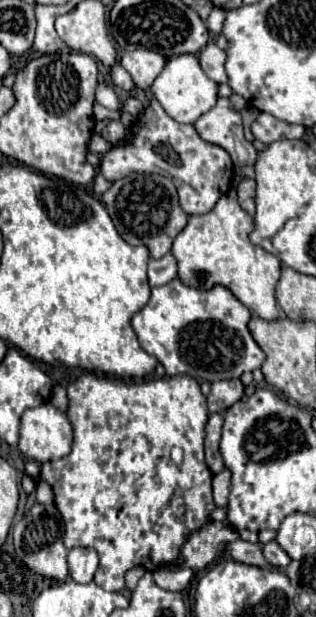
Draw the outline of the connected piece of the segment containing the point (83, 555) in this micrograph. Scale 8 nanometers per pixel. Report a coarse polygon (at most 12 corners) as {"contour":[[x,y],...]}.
{"contour":[[92,548],[68,550],[72,580],[86,584],[98,570]]}

